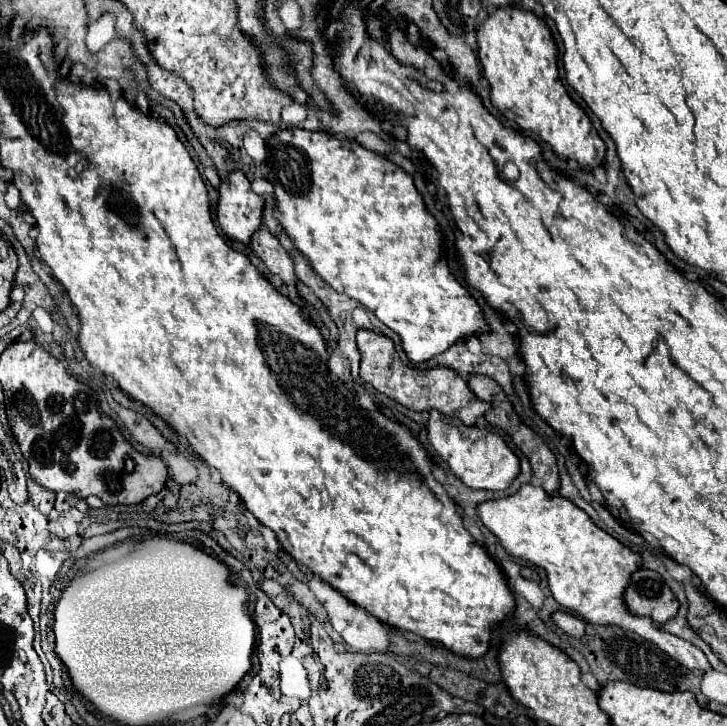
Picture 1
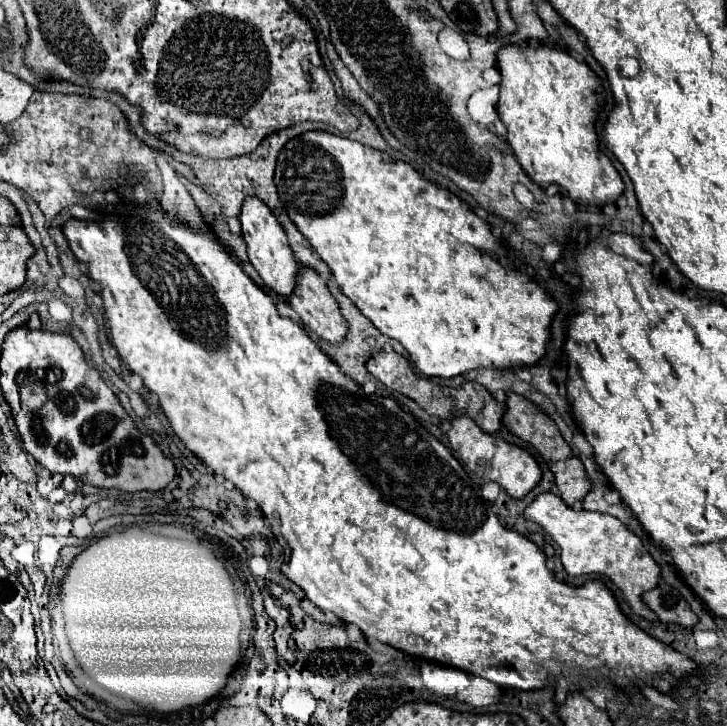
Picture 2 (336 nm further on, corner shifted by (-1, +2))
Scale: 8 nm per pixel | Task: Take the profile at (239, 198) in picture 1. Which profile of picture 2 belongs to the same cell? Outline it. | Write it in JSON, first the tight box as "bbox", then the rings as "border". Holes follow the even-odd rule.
{"bbox":[240,197,300,297],"border":[[[246,197],[240,211],[240,223],[242,223],[242,237],[248,247],[248,259],[262,277],[264,285],[272,287],[276,293],[288,297],[296,285],[296,275],[300,271],[298,261],[292,255],[292,249],[288,245],[286,233],[274,213],[258,199],[258,197]]]}

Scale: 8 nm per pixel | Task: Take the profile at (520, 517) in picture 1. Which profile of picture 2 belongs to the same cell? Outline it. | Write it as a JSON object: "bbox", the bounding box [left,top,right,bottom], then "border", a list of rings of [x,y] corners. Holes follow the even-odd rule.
{"bbox":[522,491,660,621],"border":[[[546,491],[540,493],[522,513],[526,521],[532,521],[540,525],[560,547],[560,561],[568,575],[604,575],[610,577],[610,581],[622,591],[630,611],[634,615],[640,615],[648,621],[658,621],[658,617],[642,605],[640,595],[644,591],[654,589],[660,581],[660,567],[650,557],[650,553],[644,549],[642,541],[626,529],[624,523],[620,523],[612,515],[602,513],[590,513],[590,511],[574,511],[568,507],[558,495]]]}

